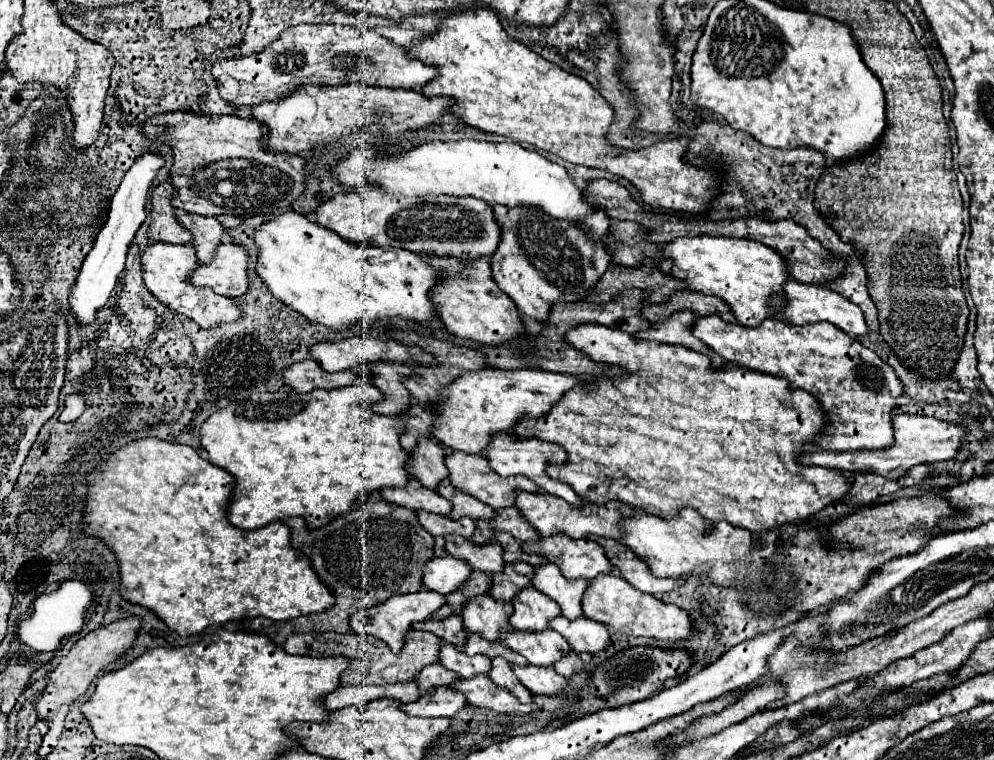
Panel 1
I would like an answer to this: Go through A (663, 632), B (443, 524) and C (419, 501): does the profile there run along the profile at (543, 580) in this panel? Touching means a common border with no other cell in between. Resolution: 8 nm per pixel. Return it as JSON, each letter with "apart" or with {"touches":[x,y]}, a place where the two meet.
{"A":{"touches":[582,598]},"B":"apart","C":"apart"}

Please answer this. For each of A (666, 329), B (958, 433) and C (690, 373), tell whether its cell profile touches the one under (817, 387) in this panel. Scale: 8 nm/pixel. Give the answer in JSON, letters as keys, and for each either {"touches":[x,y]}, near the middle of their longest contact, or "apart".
{"A":{"touches":[705,343]},"B":{"touches":[864,449]},"C":{"touches":[791,389]}}

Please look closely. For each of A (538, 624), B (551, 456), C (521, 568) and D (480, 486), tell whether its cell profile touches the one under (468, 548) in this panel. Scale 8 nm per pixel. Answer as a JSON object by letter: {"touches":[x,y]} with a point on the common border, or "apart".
{"A":"apart","B":"apart","C":{"touches":[500,571]},"D":"apart"}

